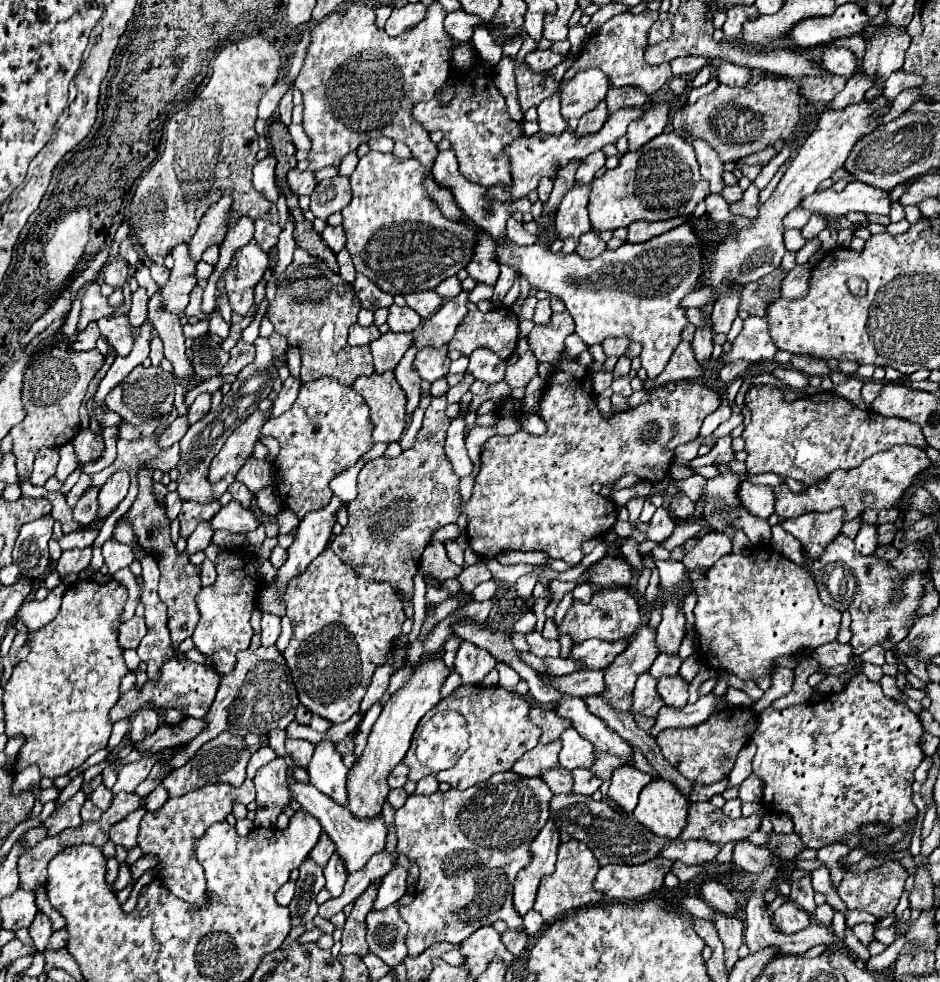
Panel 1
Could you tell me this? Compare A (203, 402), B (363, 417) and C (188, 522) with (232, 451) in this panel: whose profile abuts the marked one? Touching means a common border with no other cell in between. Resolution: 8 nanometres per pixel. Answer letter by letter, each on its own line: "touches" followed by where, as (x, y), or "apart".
A: apart
B: touches (262, 425)
C: apart

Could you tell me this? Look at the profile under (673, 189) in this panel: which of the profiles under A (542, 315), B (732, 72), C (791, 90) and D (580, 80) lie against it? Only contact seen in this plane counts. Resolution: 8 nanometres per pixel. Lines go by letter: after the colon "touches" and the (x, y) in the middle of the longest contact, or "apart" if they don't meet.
A: apart
B: apart
C: touches (681, 137)
D: apart

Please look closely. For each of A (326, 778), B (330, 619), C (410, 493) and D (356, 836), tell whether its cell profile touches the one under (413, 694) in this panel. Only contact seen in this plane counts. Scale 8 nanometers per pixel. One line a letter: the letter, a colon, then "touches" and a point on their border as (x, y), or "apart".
A: touches (346, 789)
B: apart
C: apart
D: touches (359, 818)

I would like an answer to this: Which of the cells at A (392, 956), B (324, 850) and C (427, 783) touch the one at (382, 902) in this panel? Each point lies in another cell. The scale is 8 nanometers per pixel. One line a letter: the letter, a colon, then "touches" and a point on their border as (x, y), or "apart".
A: touches (385, 908)
B: apart
C: apart

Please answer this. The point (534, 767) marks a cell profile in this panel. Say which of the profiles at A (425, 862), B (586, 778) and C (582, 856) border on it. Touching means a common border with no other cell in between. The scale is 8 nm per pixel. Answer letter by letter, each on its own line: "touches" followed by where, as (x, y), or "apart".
A: touches (523, 776)
B: apart
C: apart

